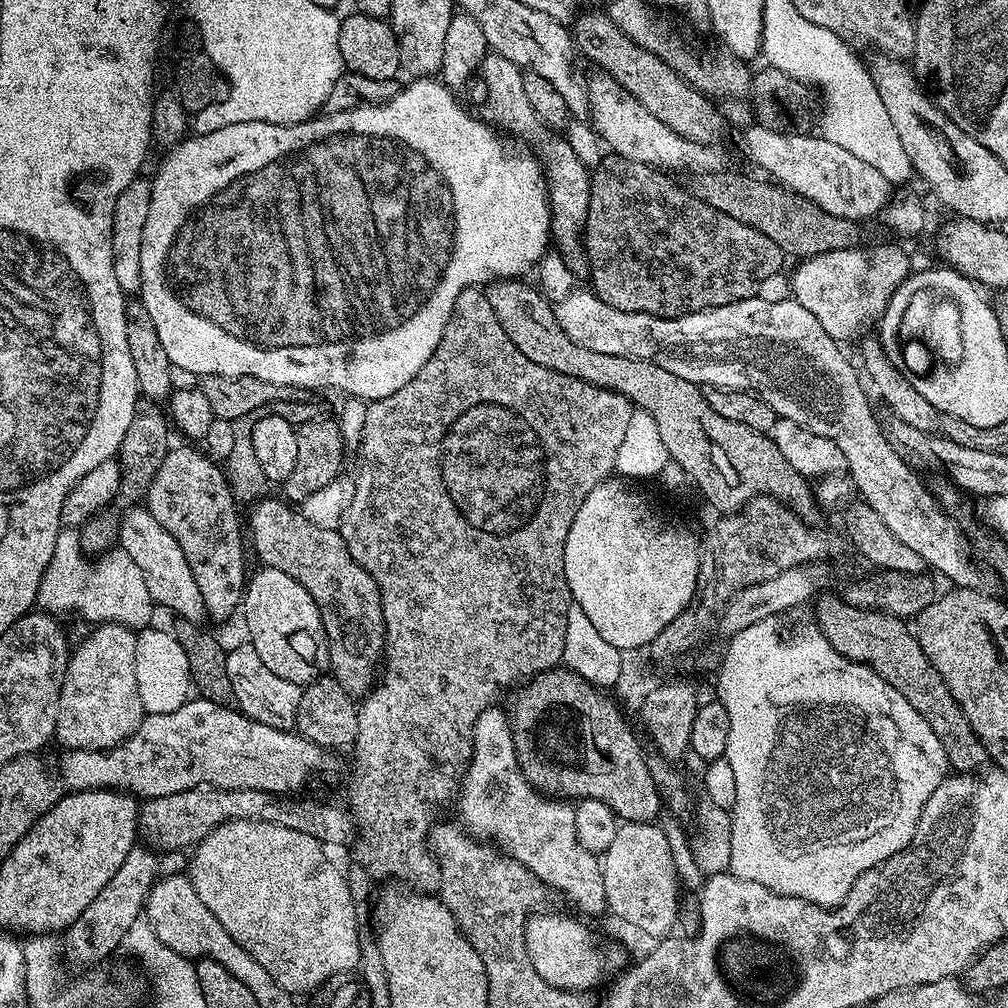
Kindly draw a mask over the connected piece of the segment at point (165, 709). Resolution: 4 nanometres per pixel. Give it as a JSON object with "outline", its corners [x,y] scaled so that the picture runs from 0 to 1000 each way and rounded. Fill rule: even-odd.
{"outline":[[[155,622],[138,624],[135,633],[137,688],[143,697],[144,707],[169,708],[169,704],[177,704],[191,689],[192,676],[188,657],[185,657],[185,645],[181,645],[170,626],[162,627]]]}

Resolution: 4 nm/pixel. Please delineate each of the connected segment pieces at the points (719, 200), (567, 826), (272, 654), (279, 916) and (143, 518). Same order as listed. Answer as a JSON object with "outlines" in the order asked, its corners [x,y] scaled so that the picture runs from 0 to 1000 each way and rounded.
{"outlines":[[[[718,168],[695,174],[692,183],[687,187],[688,193],[724,215],[732,216],[741,223],[755,228],[781,253],[801,256],[819,249],[847,246],[856,241],[857,224],[854,219],[832,216],[819,212],[810,201],[799,194],[785,190],[777,184],[756,181],[746,175]]],[[[499,701],[483,702],[474,710],[468,729],[468,754],[464,757],[460,777],[456,779],[455,798],[455,816],[467,828],[480,835],[491,835],[508,852],[522,859],[522,863],[526,863],[526,867],[530,867],[530,871],[537,873],[549,886],[557,885],[572,901],[572,906],[580,905],[575,906],[580,910],[600,908],[603,896],[601,879],[597,875],[596,854],[592,846],[583,845],[581,839],[573,835],[573,823],[569,823],[570,801],[563,793],[541,788],[518,768],[504,719],[504,708]]],[[[263,563],[257,566],[245,572],[240,596],[245,634],[252,645],[256,645],[256,653],[260,653],[276,673],[284,673],[284,677],[299,681],[311,679],[325,663],[325,634],[315,601],[312,593],[304,589],[304,581],[288,573],[288,569]]],[[[229,813],[213,821],[203,833],[199,833],[197,837],[193,838],[185,862],[187,872],[196,883],[196,891],[200,891],[200,895],[204,895],[208,907],[212,907],[212,911],[216,911],[216,915],[220,915],[224,927],[228,927],[228,931],[232,931],[232,935],[236,935],[236,938],[243,940],[252,950],[252,954],[257,954],[264,961],[264,966],[268,966],[268,970],[272,970],[272,974],[276,974],[276,978],[280,978],[285,984],[291,986],[297,986],[297,984],[313,985],[313,981],[324,974],[328,968],[348,965],[357,954],[359,922],[357,922],[356,915],[353,914],[355,894],[349,890],[349,884],[345,878],[346,870],[342,866],[340,869],[336,859],[321,845],[324,845],[322,838],[308,831],[308,827],[288,823],[279,817],[270,817],[267,813]]],[[[131,502],[127,509],[119,512],[118,543],[123,545],[129,554],[133,554],[133,562],[141,565],[141,573],[145,573],[145,585],[149,585],[152,600],[168,603],[180,615],[188,615],[201,620],[204,615],[200,588],[196,585],[196,577],[192,577],[192,569],[188,569],[188,562],[185,558],[185,550],[181,550],[181,542],[173,538],[173,530],[161,526],[157,514],[147,508],[146,503]]]]}

